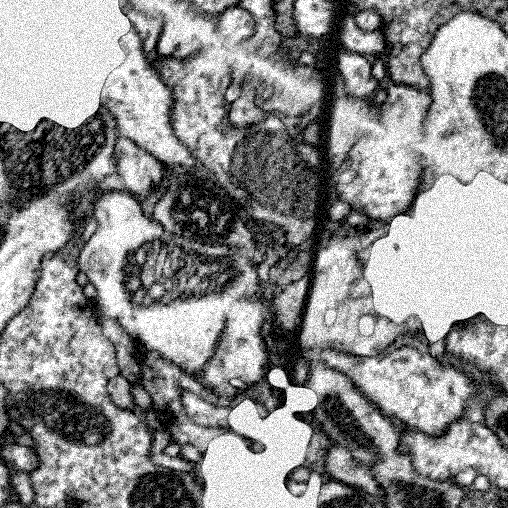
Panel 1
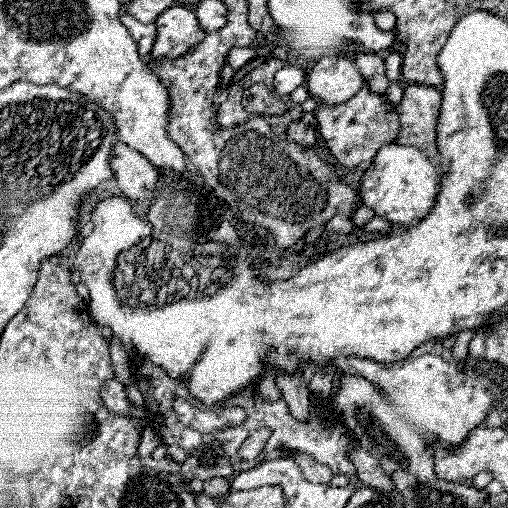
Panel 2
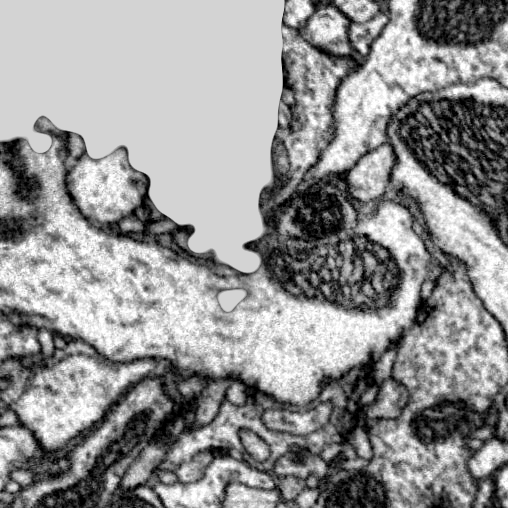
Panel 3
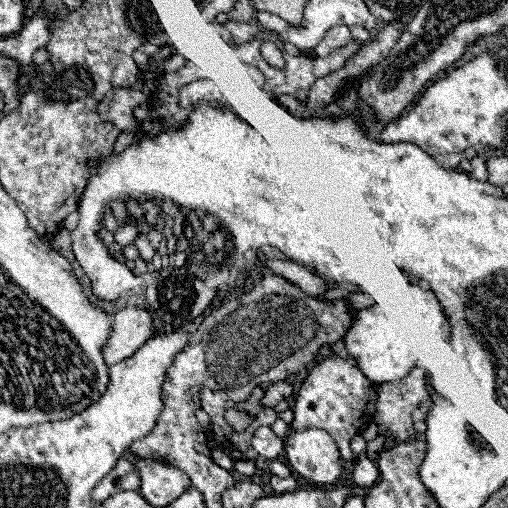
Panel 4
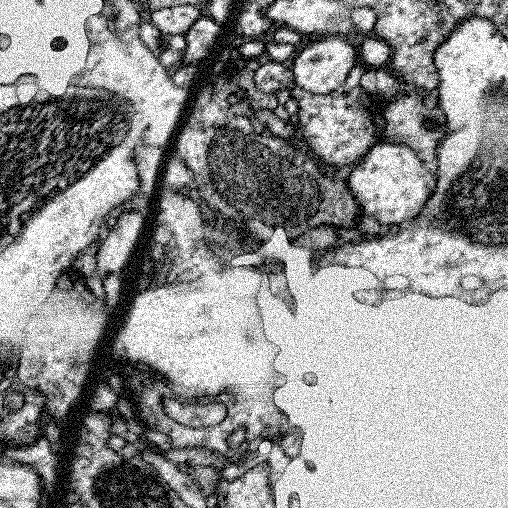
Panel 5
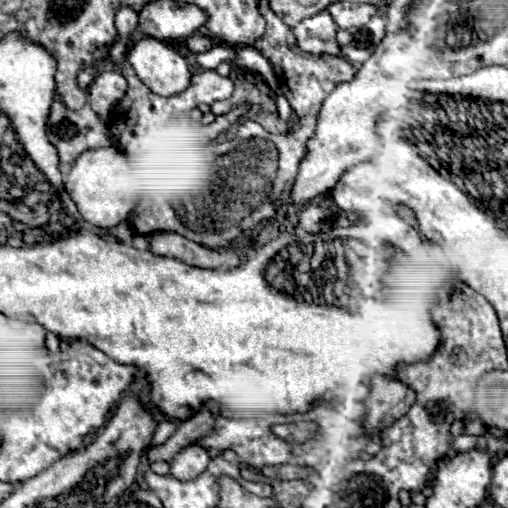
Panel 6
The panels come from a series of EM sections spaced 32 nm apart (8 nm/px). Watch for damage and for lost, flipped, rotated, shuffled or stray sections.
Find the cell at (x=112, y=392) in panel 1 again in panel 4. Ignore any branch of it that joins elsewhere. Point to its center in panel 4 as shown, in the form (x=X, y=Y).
(x=116, y=106)

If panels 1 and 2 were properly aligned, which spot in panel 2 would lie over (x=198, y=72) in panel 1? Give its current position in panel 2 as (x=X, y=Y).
(x=188, y=74)

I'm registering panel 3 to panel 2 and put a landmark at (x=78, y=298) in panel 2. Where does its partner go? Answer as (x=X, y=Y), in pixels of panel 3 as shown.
(x=429, y=298)

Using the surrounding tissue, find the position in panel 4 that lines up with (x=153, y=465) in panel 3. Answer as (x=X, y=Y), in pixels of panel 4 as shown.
(x=374, y=41)

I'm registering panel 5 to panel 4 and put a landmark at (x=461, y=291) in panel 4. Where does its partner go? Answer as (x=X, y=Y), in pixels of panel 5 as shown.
(x=445, y=221)

